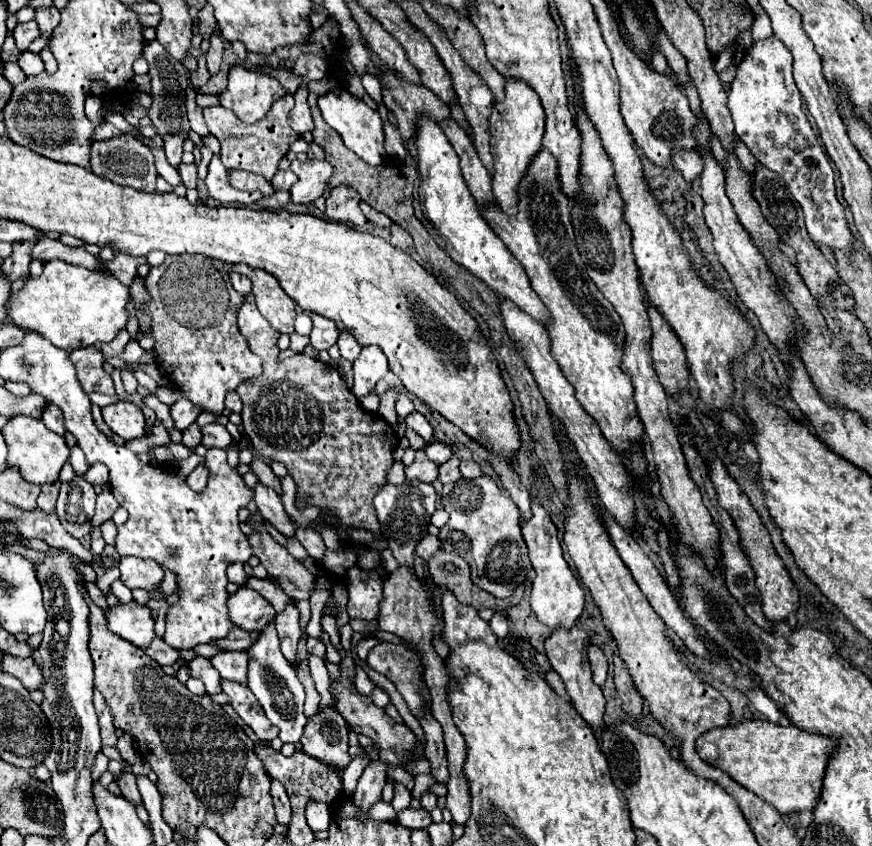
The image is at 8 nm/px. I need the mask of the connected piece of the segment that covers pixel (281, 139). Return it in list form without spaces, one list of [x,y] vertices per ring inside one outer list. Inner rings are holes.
[[[286,93],[282,99],[278,99],[272,105],[272,111],[260,119],[260,123],[242,123],[232,111],[216,105],[216,107],[206,107],[204,109],[204,119],[208,125],[208,131],[220,141],[222,145],[222,163],[226,169],[244,169],[262,175],[264,179],[272,179],[274,173],[278,171],[278,161],[288,153],[290,145],[298,139],[296,131],[288,125],[288,113],[294,107],[294,97]]]

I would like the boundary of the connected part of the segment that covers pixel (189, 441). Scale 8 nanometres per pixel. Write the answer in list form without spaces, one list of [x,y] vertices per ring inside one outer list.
[[[192,423],[184,433],[182,433],[182,445],[186,445],[192,453],[196,451],[196,447],[200,445],[200,439],[202,439],[202,433],[200,433],[200,427],[196,423]]]

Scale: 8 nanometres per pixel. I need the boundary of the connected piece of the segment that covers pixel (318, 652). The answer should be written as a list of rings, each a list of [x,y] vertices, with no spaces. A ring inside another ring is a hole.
[[[308,637],[308,653],[324,659],[326,657],[326,645],[322,643],[322,639],[316,639],[316,637]]]

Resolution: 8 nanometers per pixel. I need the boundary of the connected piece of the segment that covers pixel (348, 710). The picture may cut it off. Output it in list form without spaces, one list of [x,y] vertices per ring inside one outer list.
[[[344,657],[340,663],[338,663],[338,669],[340,669],[340,675],[336,679],[330,679],[330,693],[334,695],[334,705],[336,709],[340,711],[340,715],[346,719],[348,727],[356,733],[362,733],[366,737],[370,737],[382,751],[380,751],[380,757],[388,757],[386,763],[392,763],[392,765],[402,765],[404,761],[408,761],[410,757],[414,757],[414,733],[404,725],[404,723],[396,723],[394,719],[390,719],[386,715],[384,709],[376,707],[372,703],[372,697],[370,695],[360,695],[354,687],[354,677],[356,677],[356,667],[354,667],[354,661],[352,657]]]

